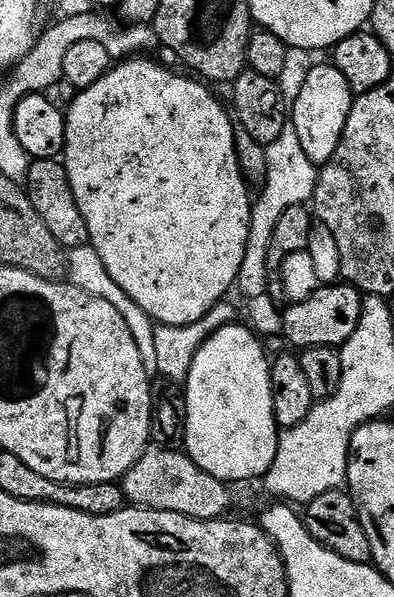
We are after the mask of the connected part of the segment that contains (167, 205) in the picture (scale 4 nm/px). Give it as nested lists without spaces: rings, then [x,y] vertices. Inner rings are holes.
[[[128,57],[125,63],[117,62],[111,71],[101,79],[94,81],[85,91],[79,92],[69,107],[66,107],[66,137],[62,162],[70,177],[70,189],[74,189],[74,201],[78,201],[78,209],[82,209],[82,218],[86,221],[88,243],[102,257],[102,265],[106,265],[106,273],[114,277],[114,282],[126,297],[130,297],[140,309],[151,317],[156,325],[194,325],[194,321],[202,321],[214,305],[225,302],[228,290],[236,287],[236,278],[242,269],[242,257],[246,257],[246,241],[250,237],[250,221],[252,220],[253,196],[250,194],[248,182],[238,161],[234,129],[237,124],[230,114],[229,108],[216,100],[216,95],[207,82],[193,77],[191,74],[179,75],[176,71],[167,71],[152,57]]]

